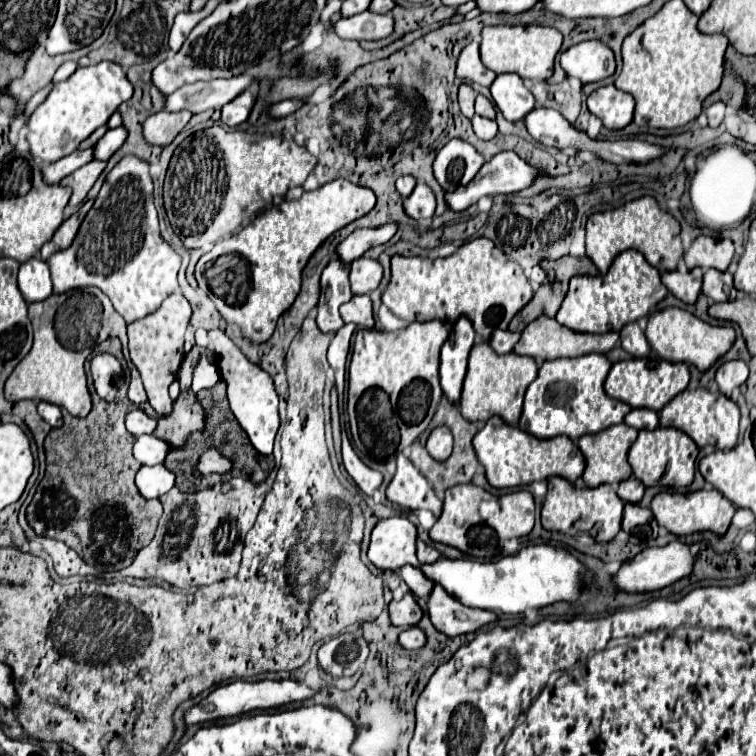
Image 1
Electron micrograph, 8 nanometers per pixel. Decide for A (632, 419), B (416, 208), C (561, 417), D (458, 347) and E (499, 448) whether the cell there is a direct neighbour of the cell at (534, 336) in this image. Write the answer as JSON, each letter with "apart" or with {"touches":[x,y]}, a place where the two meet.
{"A":"apart","B":"apart","C":{"touches":[574,357]},"D":"apart","E":"apart"}

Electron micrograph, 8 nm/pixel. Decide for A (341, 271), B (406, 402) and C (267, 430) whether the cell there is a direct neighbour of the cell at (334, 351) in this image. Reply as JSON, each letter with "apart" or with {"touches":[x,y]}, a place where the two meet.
{"A":{"touches":[338,328]},"B":{"touches":[346,377]},"C":"apart"}

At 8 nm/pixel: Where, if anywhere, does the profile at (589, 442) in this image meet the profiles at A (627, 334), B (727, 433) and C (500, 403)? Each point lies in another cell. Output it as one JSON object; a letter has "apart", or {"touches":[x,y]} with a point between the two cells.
{"A":"apart","B":"apart","C":"apart"}

